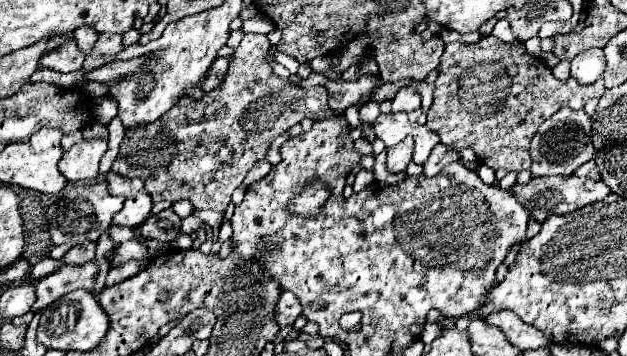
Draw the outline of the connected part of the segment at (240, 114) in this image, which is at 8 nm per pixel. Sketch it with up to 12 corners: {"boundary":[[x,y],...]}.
{"boundary":[[245,34],[225,80],[125,132],[111,172],[225,210],[277,136],[337,116]]}

